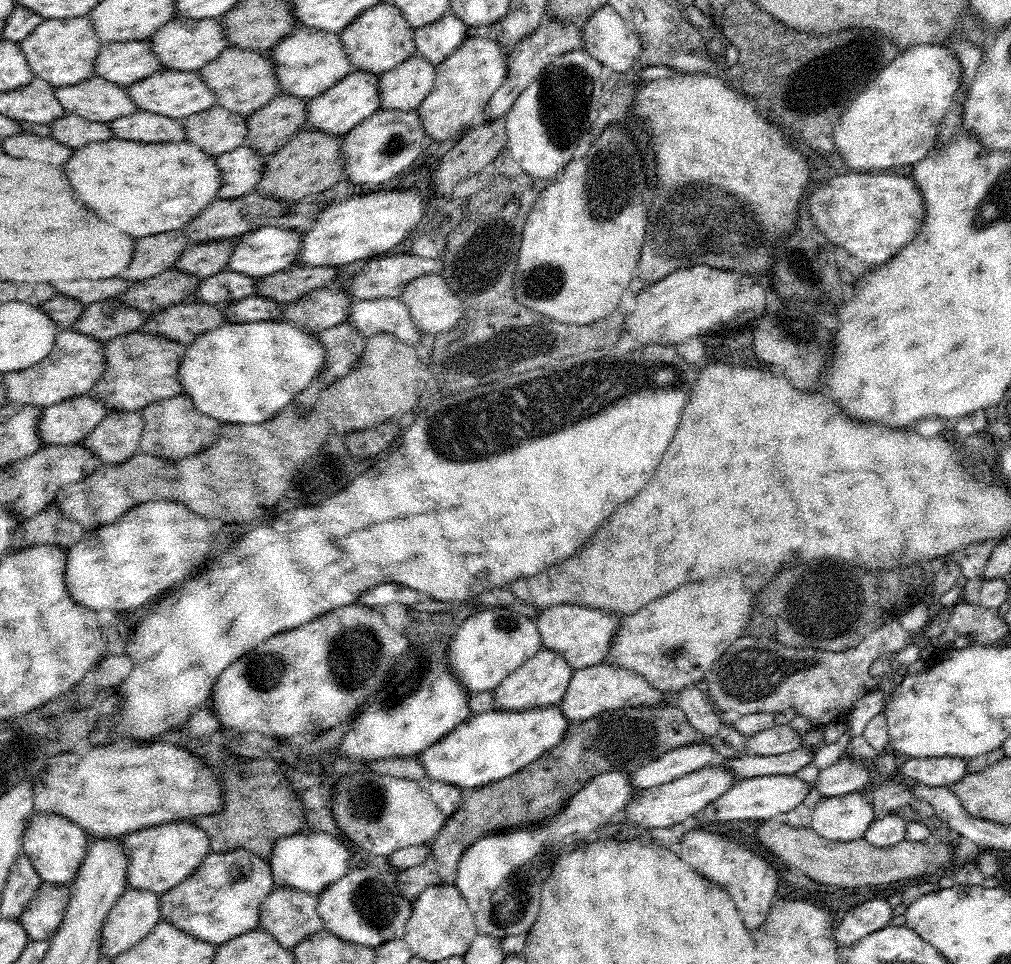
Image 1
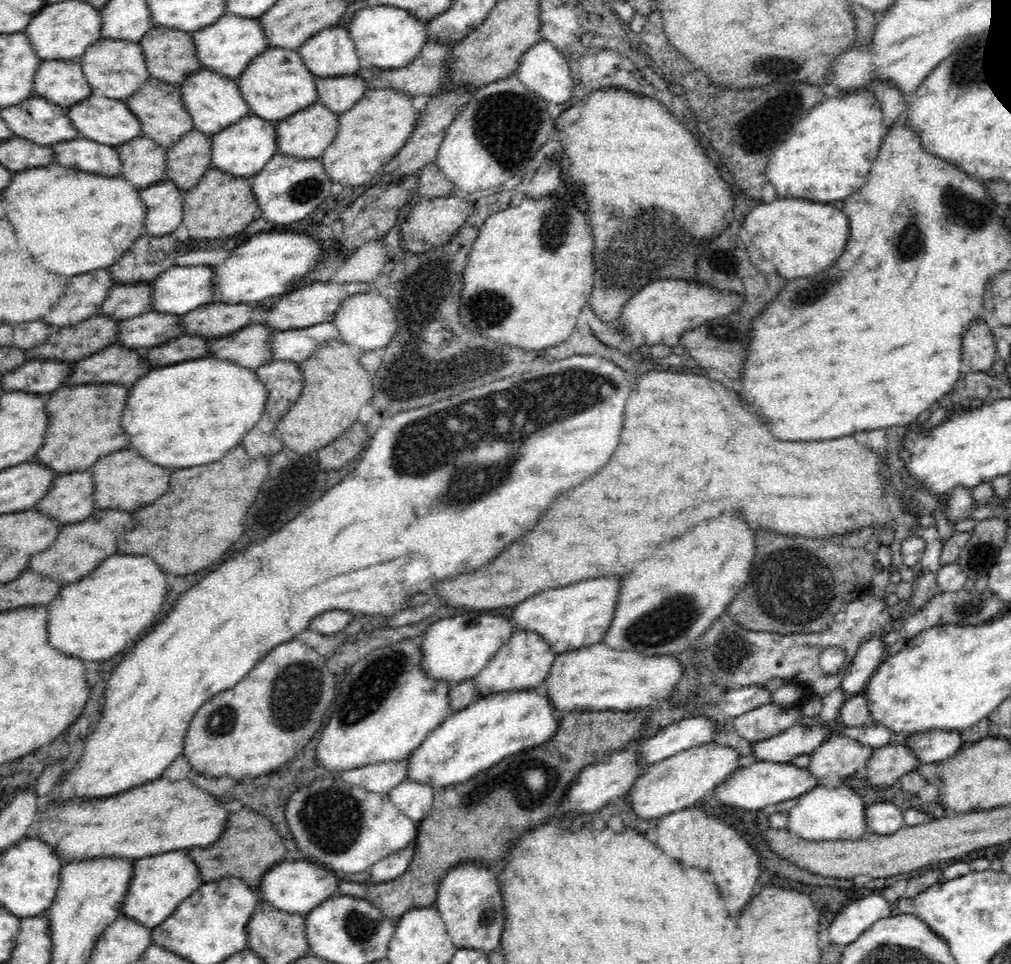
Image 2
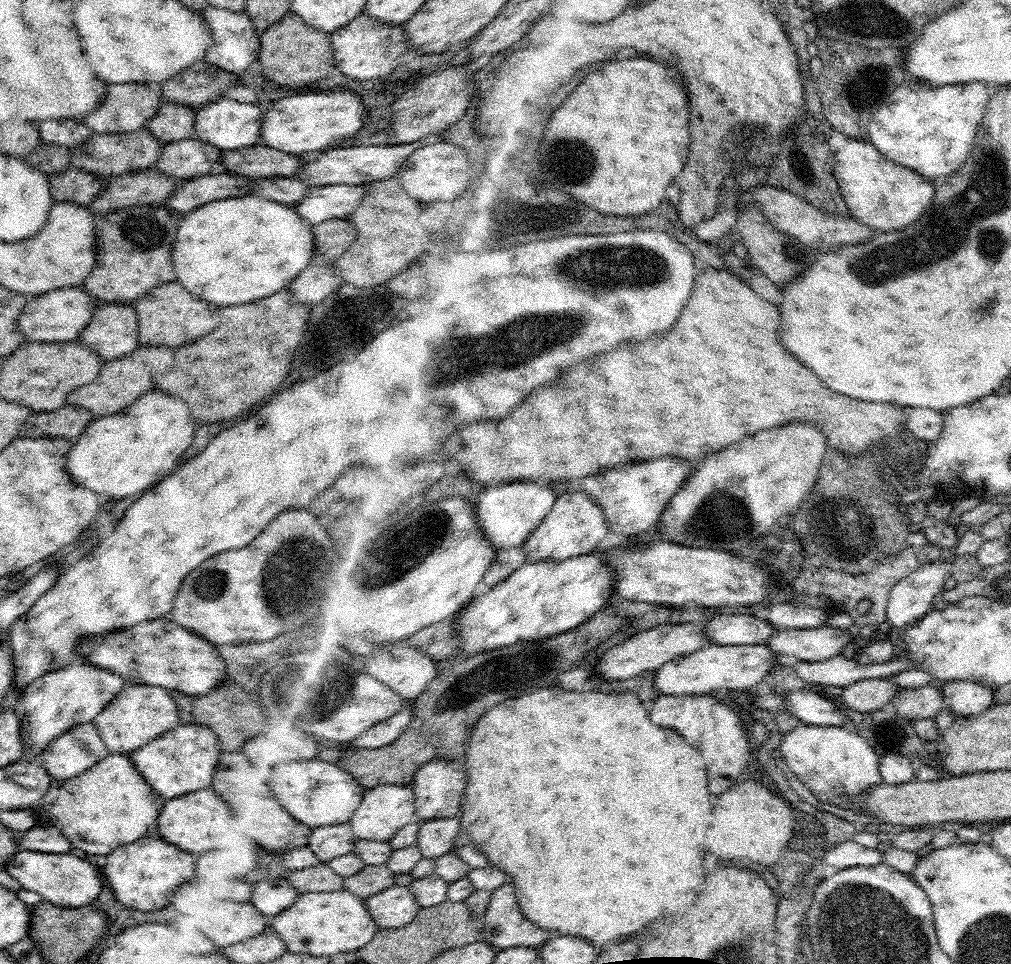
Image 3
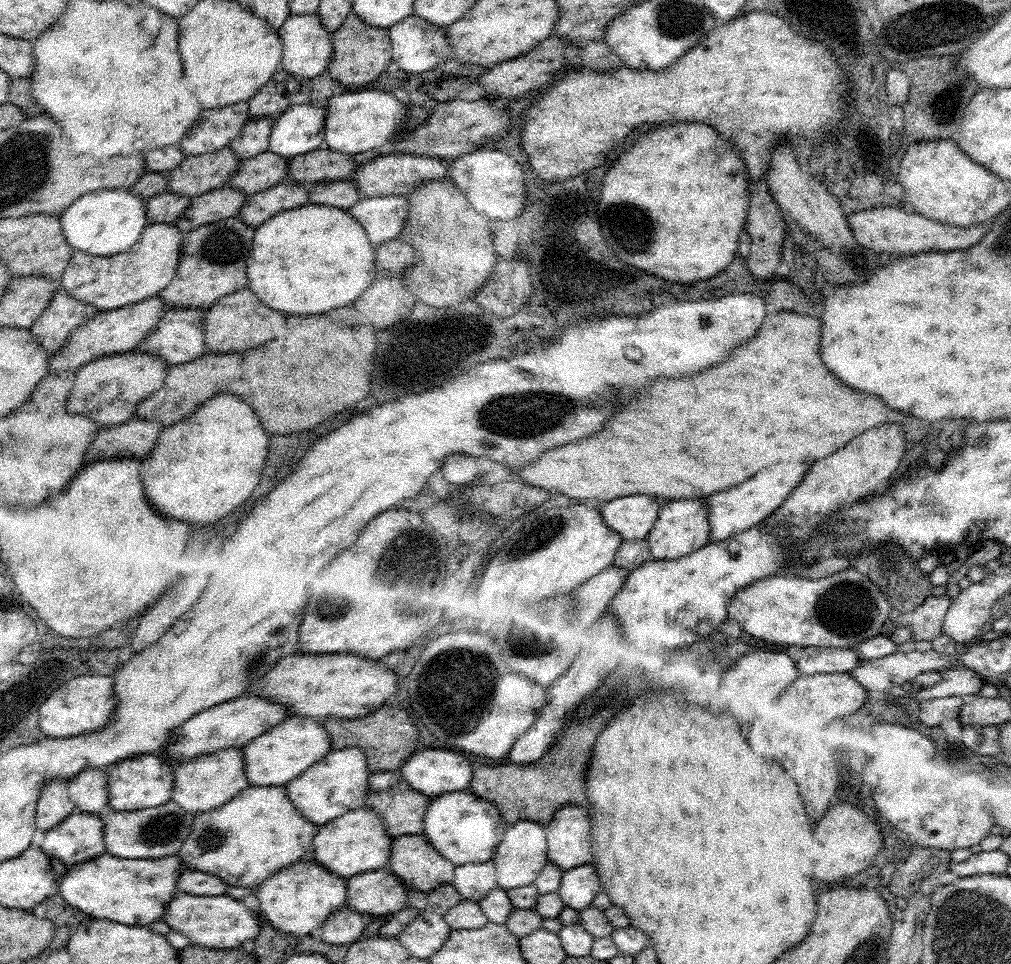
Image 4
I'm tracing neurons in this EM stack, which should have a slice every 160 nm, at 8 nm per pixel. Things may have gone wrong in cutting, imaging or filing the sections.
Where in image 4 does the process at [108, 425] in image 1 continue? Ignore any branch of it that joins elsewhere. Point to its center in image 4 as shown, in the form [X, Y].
[179, 336]

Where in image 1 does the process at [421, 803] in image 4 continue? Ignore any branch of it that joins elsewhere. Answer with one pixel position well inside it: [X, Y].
[289, 915]

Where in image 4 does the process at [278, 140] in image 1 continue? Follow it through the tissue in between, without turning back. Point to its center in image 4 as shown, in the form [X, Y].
[336, 5]

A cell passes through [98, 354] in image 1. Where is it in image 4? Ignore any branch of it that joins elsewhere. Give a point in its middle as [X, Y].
[151, 264]

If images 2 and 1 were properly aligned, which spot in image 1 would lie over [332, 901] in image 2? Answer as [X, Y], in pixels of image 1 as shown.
[357, 881]

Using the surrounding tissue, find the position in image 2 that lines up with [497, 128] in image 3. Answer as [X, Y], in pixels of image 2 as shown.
[400, 268]

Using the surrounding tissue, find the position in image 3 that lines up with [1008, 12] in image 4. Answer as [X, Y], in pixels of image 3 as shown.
[917, 20]

